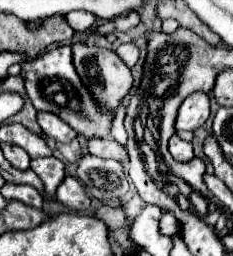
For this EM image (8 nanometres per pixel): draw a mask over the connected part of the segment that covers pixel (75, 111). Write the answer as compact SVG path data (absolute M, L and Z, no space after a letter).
M55 46L43 52L31 62L21 62L21 76L25 80L25 90L29 100L39 112L53 112L63 122L67 122L79 136L85 138L109 138L115 112L107 106L99 106L93 92L83 84L73 66L73 56L69 46Z

